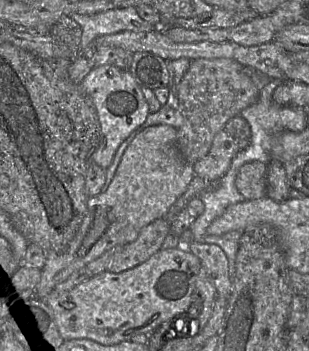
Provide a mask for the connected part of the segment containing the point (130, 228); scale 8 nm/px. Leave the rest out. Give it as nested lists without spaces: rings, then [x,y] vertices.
[[[157,125],[137,134],[125,150],[107,191],[89,197],[86,215],[67,248],[61,253],[47,254],[34,298],[45,300],[59,283],[104,252],[136,240],[144,227],[164,218],[194,176],[193,165],[183,158],[177,147],[177,129]]]

